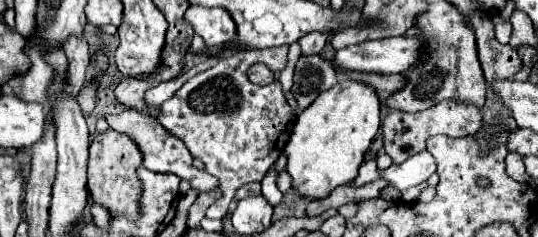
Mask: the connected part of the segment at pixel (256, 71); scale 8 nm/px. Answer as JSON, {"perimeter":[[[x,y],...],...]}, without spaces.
{"perimeter":[[[253,64],[251,66],[251,70],[249,70],[249,80],[253,82],[253,84],[259,84],[259,86],[267,86],[269,82],[273,82],[275,80],[275,74],[273,74],[273,70],[269,70],[265,64]]]}

